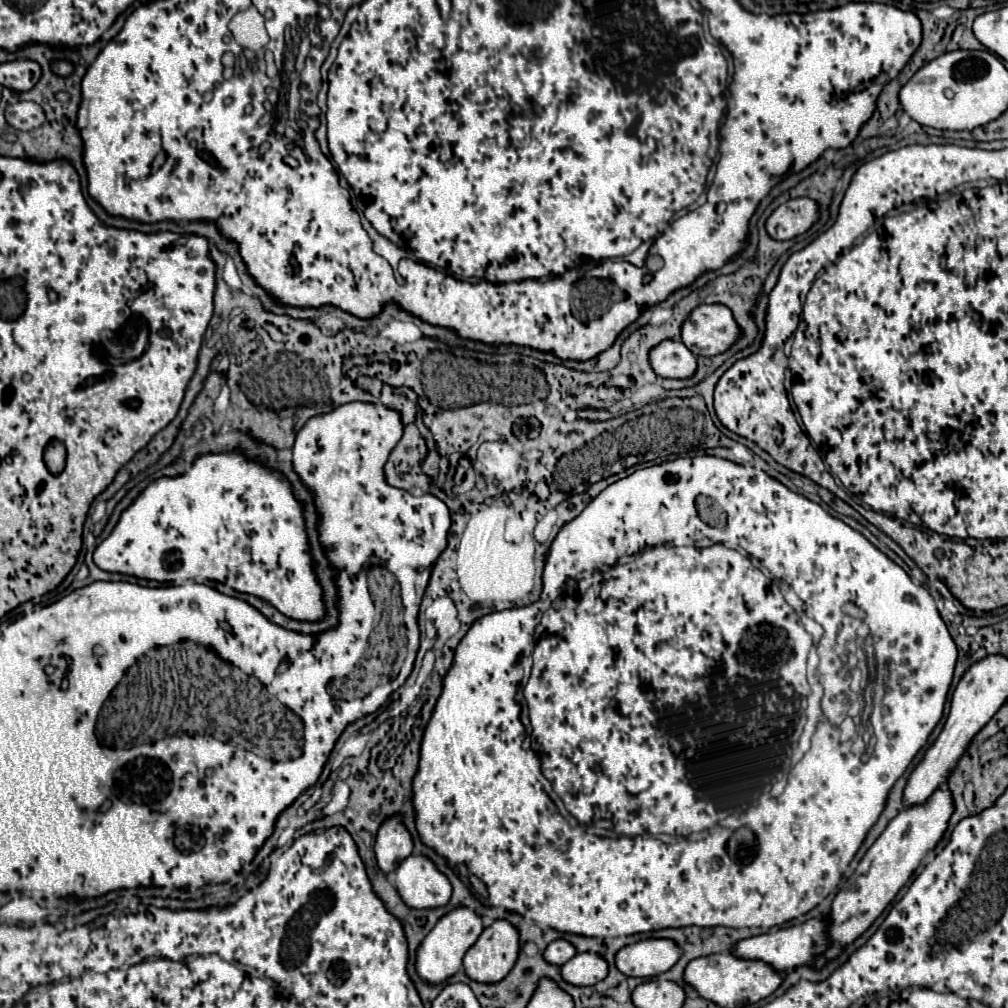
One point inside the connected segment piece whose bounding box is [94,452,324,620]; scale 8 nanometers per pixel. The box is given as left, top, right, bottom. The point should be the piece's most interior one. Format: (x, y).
(227, 517)

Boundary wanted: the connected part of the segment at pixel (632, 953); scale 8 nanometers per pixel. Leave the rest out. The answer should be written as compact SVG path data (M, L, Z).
M648 938L624 946L616 954L616 966L622 974L652 978L670 970L680 958L680 948L670 938Z

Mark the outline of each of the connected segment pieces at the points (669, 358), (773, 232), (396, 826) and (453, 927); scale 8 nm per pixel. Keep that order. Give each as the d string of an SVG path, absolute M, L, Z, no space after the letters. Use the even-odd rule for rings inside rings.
M660 342L650 354L652 368L660 378L688 380L696 374L698 362L696 356L682 342Z
M794 198L772 212L772 216L766 222L766 230L776 240L792 240L810 230L818 216L820 210L816 200Z
M396 812L392 816L388 816L376 836L376 860L380 870L384 870L386 874L392 874L396 870L396 866L408 856L412 854L412 836L408 832L408 828L402 822L402 816Z
M458 906L458 908L450 910L448 914L444 914L418 948L418 956L416 956L418 974L430 984L444 982L448 976L456 974L456 970L462 968L462 958L464 958L466 950L478 940L482 930L484 930L482 916L476 914L474 910L470 910L468 906Z

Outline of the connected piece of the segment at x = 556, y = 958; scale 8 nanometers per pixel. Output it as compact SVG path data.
M558 938L558 940L554 940L554 942L548 944L548 948L546 948L546 952L544 952L544 958L546 958L548 962L556 964L556 966L562 966L562 964L566 964L574 954L576 954L576 948L574 948L568 940Z

